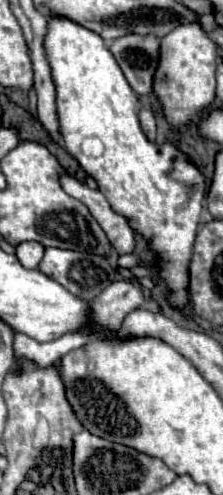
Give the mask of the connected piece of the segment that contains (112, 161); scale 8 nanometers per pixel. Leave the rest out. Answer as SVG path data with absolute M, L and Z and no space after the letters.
M50 17L48 31L44 35L44 49L52 69L56 85L56 109L60 121L60 137L64 139L66 151L82 165L82 169L96 179L100 191L106 195L114 211L134 219L134 231L142 233L162 265L162 279L170 291L170 303L182 307L188 303L188 263L198 231L202 199L204 199L204 175L178 151L172 143L156 145L146 139L138 123L138 97L128 85L114 55L104 45L104 39L82 27L80 23L66 17Z

